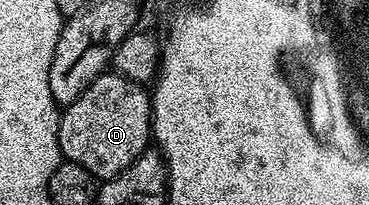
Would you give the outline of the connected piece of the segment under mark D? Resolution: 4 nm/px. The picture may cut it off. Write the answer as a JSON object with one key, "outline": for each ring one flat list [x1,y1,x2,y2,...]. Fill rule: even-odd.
{"outline":[[115,72,99,74,90,84,90,88,86,88,86,92,78,96,78,100,63,107,58,128,61,155,69,162,81,165,96,180,113,178,118,176,118,172,130,168,130,164,134,164,134,160,138,160,138,156,149,149,151,121,152,99,141,83,131,82,129,78]]}

